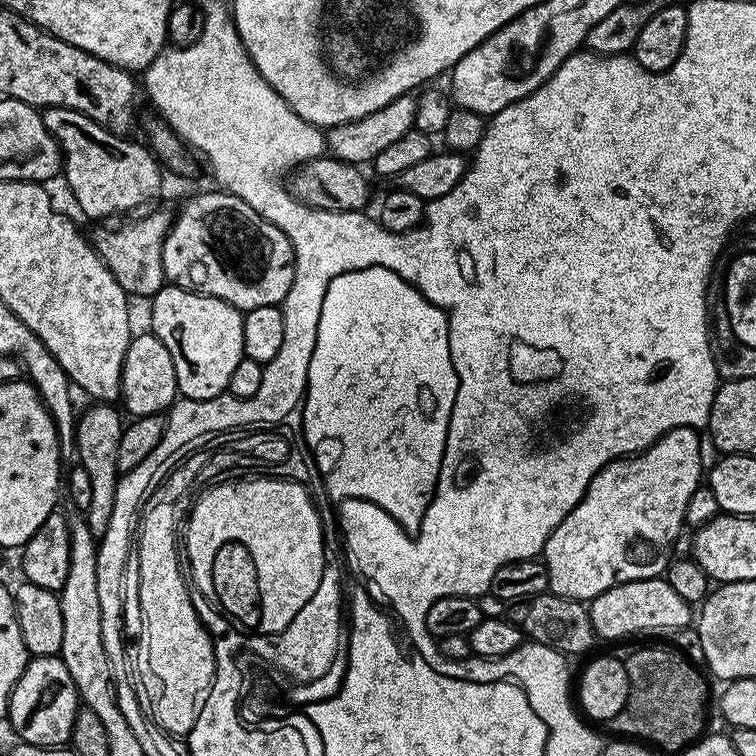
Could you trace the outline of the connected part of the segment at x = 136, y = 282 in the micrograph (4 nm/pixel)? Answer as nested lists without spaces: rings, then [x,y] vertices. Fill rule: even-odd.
[[[171,211],[147,212],[140,214],[145,216],[137,215],[135,218],[125,219],[120,222],[125,224],[120,224],[109,232],[98,233],[96,240],[94,236],[96,253],[104,259],[114,278],[118,278],[118,286],[122,286],[122,290],[132,298],[136,296],[151,298],[166,284],[162,266],[162,246],[165,238],[168,237],[174,216]],[[136,218],[137,220],[132,220]]]

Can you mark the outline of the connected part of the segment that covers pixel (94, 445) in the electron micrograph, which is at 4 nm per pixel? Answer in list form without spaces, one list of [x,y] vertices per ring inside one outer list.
[[[96,402],[79,413],[76,422],[76,443],[74,452],[80,455],[79,467],[86,470],[90,477],[92,494],[90,506],[86,510],[86,519],[90,526],[90,534],[102,538],[110,526],[110,518],[114,514],[114,498],[116,485],[120,482],[122,473],[118,470],[118,438],[122,438],[125,421],[115,412],[113,405],[108,402]]]

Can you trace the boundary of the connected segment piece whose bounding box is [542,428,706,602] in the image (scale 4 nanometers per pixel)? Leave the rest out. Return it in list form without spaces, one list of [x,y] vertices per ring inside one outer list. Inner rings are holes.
[[[675,428],[670,430],[662,439],[654,441],[651,446],[644,451],[635,454],[629,454],[618,460],[611,462],[590,482],[582,502],[562,518],[559,526],[548,536],[548,541],[542,553],[544,565],[548,567],[548,587],[555,596],[565,596],[567,600],[579,600],[581,602],[590,602],[598,594],[610,590],[610,586],[621,584],[622,582],[634,582],[635,580],[654,580],[657,579],[667,569],[670,563],[668,551],[672,548],[672,543],[680,536],[680,527],[685,527],[686,521],[686,502],[690,502],[690,494],[701,487],[702,473],[705,471],[706,463],[700,457],[700,435],[701,433],[694,428]]]

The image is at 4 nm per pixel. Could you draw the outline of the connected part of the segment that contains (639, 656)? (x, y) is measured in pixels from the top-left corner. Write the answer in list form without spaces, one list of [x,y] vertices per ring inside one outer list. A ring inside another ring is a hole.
[[[652,644],[649,648],[634,649],[629,656],[626,656],[624,665],[626,666],[626,678],[630,682],[630,690],[628,691],[628,697],[626,698],[626,706],[622,706],[622,710],[618,710],[618,714],[614,714],[614,718],[610,722],[610,728],[613,728],[613,730],[616,731],[613,733],[620,738],[631,738],[637,742],[643,742],[653,749],[659,750],[659,748],[661,748],[664,752],[676,752],[676,754],[683,753],[684,749],[689,748],[690,745],[696,743],[705,731],[704,723],[708,720],[708,684],[704,681],[705,673],[703,671],[700,673],[678,649],[667,648],[664,644]]]

